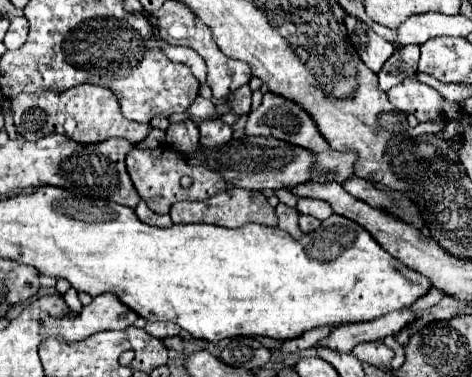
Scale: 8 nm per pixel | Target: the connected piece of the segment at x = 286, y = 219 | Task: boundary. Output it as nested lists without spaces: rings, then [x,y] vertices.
[[[278,204],[276,206],[276,216],[278,216],[278,228],[286,230],[288,234],[292,234],[294,238],[300,238],[302,232],[298,228],[298,210],[296,208],[290,208],[286,204]]]

